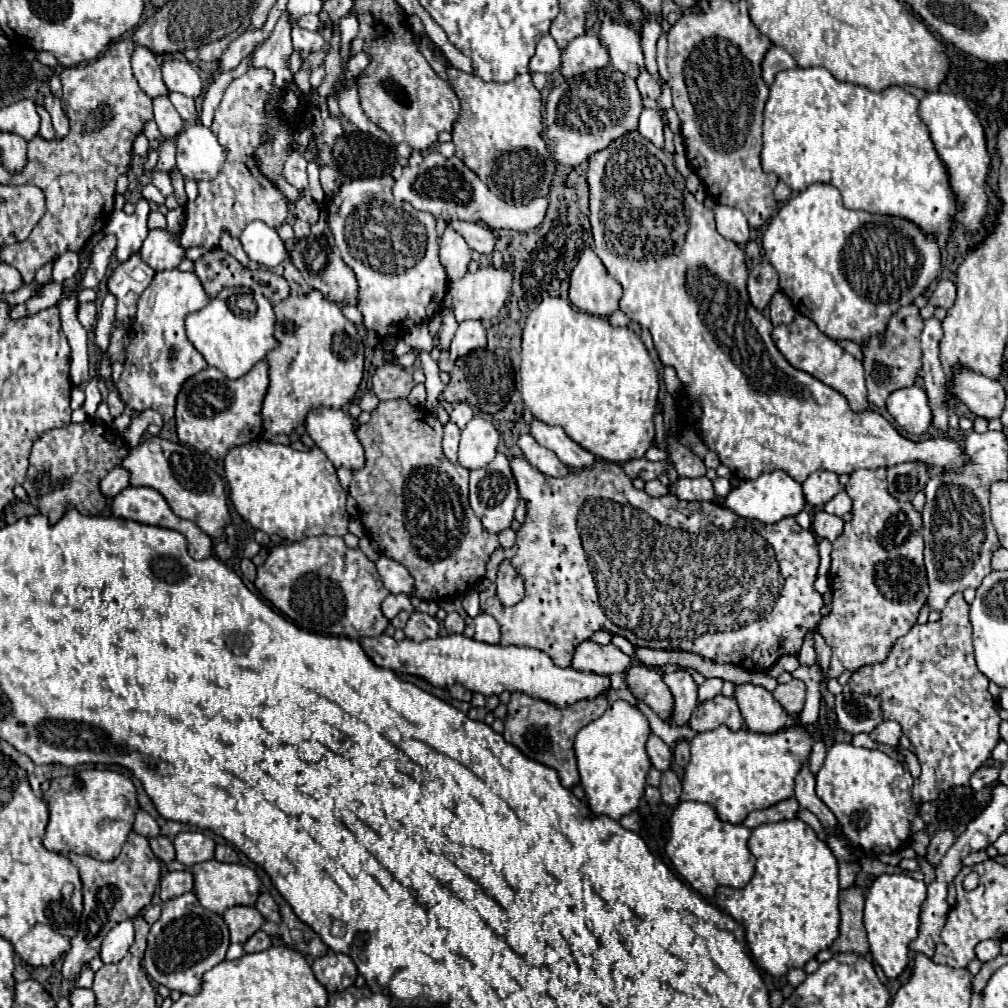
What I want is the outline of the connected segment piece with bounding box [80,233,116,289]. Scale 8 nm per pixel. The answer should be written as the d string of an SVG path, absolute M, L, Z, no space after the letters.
M104 233L102 239L98 241L98 245L94 247L92 261L80 283L80 289L84 289L84 287L96 289L98 287L98 283L102 281L102 277L106 273L106 267L108 267L108 261L110 261L110 255L114 253L114 249L116 249L116 237L112 237L112 233Z

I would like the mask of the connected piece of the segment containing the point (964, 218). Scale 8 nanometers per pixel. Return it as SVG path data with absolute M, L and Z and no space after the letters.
M926 93L920 99L920 117L928 125L930 137L934 141L934 147L942 161L946 163L952 191L958 197L960 211L956 213L956 221L962 223L968 231L978 231L982 217L986 215L986 195L984 195L984 181L988 175L990 157L986 151L986 139L984 129L974 115L974 111L968 107L968 103L952 93Z

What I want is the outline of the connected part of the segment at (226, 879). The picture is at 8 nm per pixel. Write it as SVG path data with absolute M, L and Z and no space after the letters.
M210 859L210 861L186 867L186 865L180 865L178 861L170 861L166 867L168 867L168 871L192 873L194 875L194 893L196 893L200 905L214 913L224 913L232 905L254 905L254 901L260 893L260 879L256 877L256 873L250 867L244 867L240 863L232 865L232 863L220 863L216 859Z

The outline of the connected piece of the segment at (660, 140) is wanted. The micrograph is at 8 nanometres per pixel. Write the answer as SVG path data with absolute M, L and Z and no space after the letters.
M644 109L640 115L640 123L638 123L638 131L652 141L656 147L664 145L664 125L658 117L658 113L654 109Z

